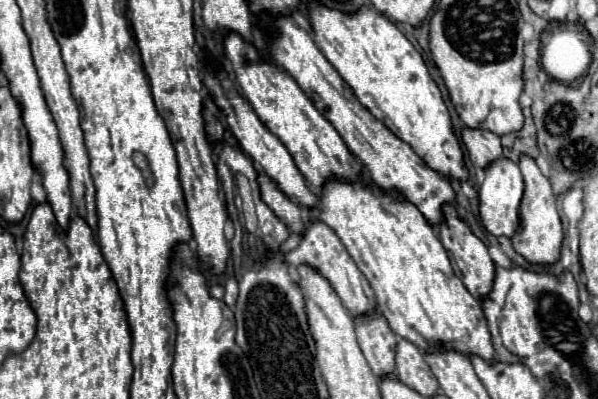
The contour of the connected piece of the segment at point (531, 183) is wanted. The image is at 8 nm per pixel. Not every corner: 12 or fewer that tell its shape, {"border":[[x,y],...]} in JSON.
{"border":[[521,156],[521,226],[513,248],[531,264],[561,258],[555,194],[535,160]]}

